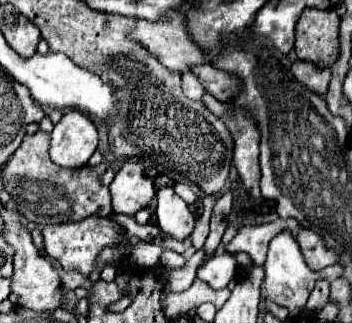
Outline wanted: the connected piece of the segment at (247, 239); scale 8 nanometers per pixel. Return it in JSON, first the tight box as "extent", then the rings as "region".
{"extent":[224,219,301,267],"region":[[[276,219],[264,225],[246,225],[236,233],[236,237],[228,245],[224,246],[224,249],[230,253],[248,253],[252,261],[262,267],[266,261],[268,243],[276,235],[276,231],[290,229],[295,237],[301,228],[295,219]]]}

